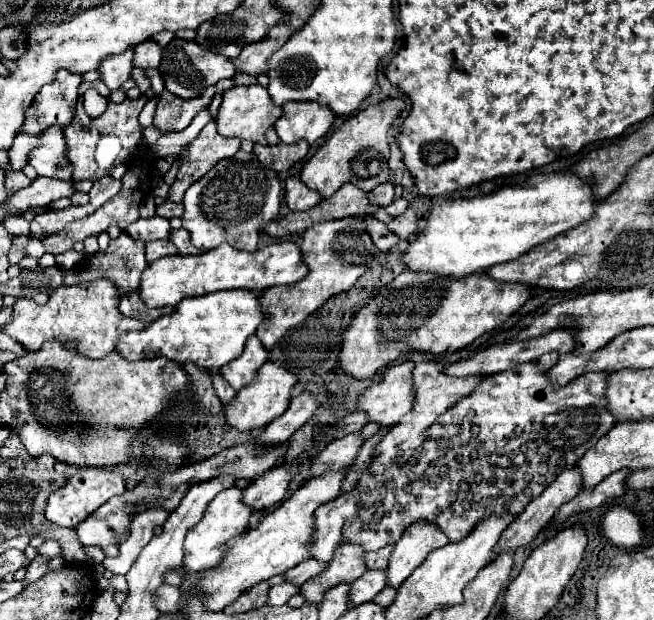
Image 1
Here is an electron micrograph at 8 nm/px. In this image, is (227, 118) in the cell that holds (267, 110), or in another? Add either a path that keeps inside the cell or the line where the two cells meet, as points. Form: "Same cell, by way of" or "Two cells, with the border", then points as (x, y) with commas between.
Same cell, by way of (236, 116)

